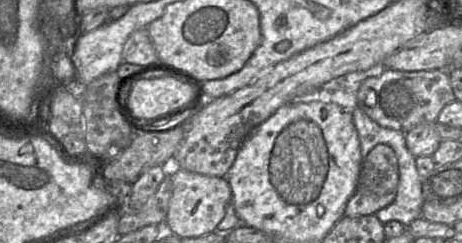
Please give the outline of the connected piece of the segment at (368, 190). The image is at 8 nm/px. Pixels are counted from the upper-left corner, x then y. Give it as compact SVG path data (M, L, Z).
M378 144L363 160L354 194L345 207L345 217L373 215L390 205L399 184L398 161L394 150Z

